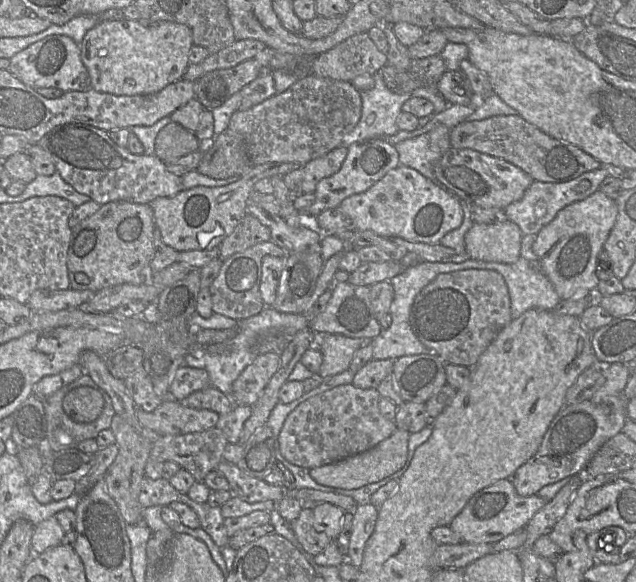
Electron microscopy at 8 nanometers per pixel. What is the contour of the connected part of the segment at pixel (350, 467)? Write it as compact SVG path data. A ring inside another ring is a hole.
M397 428L390 437L375 447L337 462L312 468L309 470L310 475L322 485L343 489L358 489L367 484L378 482L404 467L408 457L409 437L408 431Z

